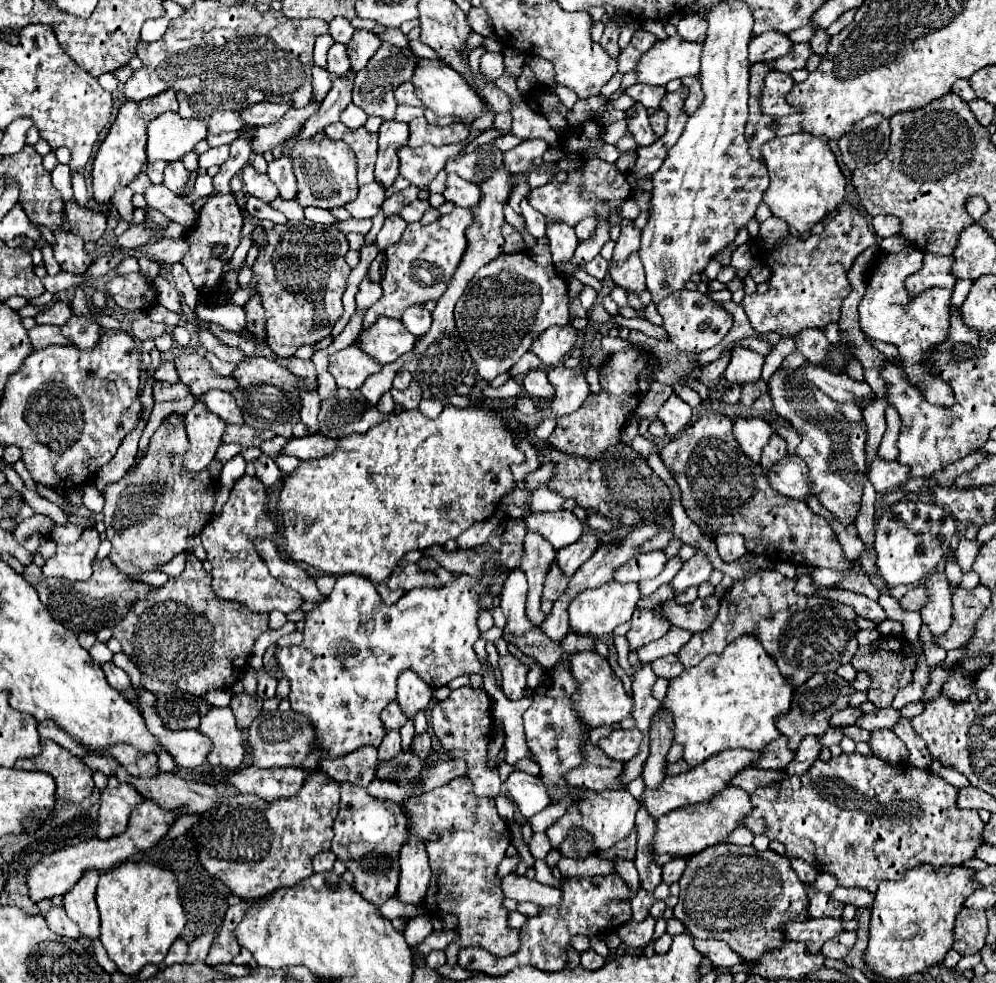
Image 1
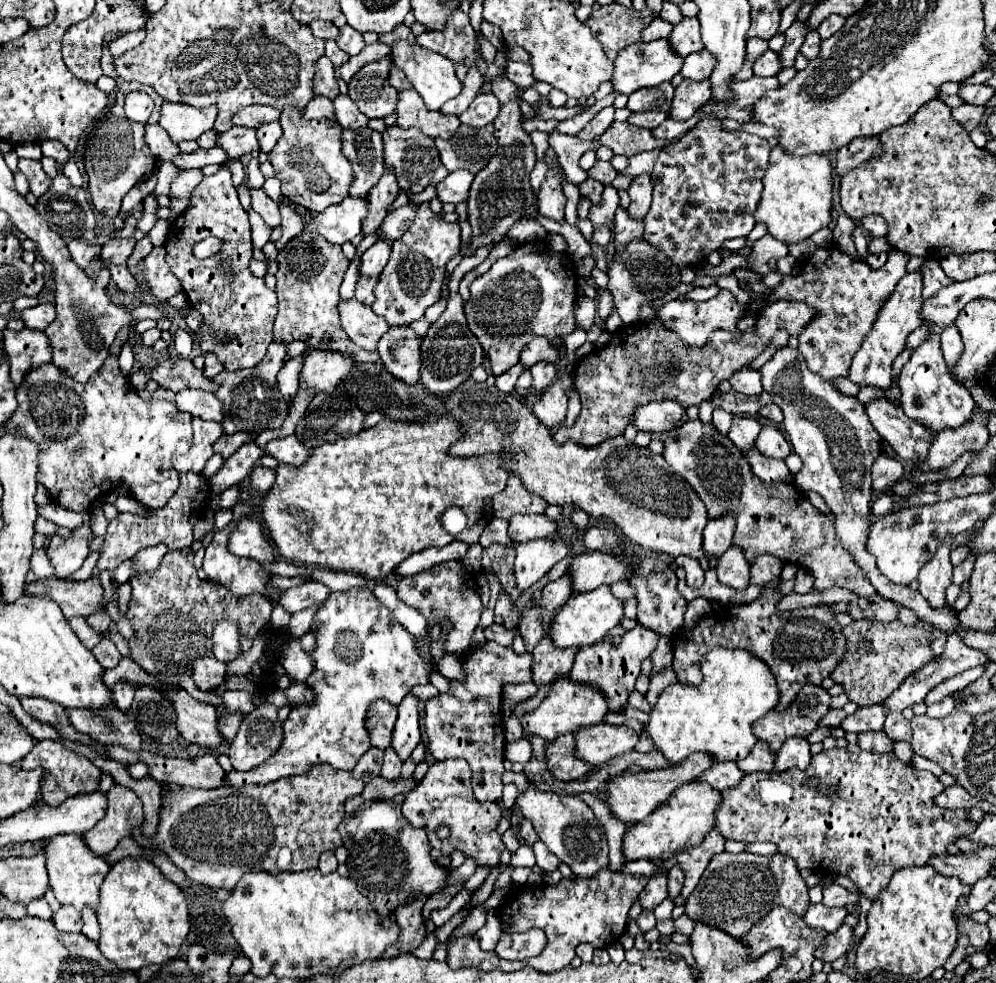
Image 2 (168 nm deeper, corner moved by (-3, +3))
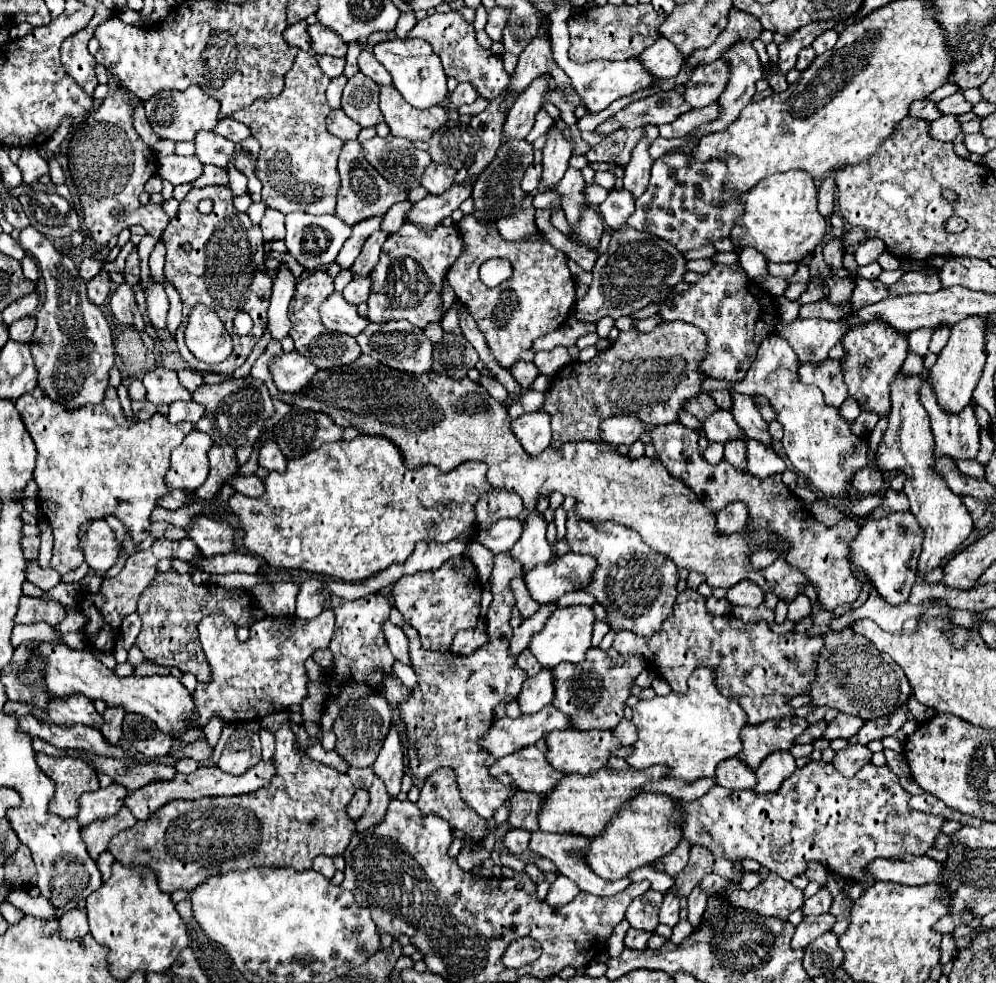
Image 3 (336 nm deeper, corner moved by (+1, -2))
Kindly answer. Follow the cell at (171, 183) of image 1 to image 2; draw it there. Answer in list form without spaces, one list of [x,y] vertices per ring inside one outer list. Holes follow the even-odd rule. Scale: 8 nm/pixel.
[[[157,123],[145,125],[145,131],[145,141],[151,153],[155,153],[159,161],[173,161],[173,157],[179,153],[179,147],[171,141],[171,137],[167,137],[167,131],[163,131]]]

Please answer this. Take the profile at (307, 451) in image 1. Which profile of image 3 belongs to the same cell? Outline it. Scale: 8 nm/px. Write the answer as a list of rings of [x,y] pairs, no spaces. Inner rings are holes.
[[[265,442],[259,450],[259,466],[267,468],[267,470],[283,472],[287,468],[287,458],[275,442]]]

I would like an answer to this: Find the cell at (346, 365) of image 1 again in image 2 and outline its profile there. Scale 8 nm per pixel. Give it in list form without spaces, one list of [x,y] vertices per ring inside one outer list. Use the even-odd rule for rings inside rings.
[[[307,351],[299,373],[297,397],[313,399],[317,393],[331,393],[351,373],[353,361],[339,353]]]

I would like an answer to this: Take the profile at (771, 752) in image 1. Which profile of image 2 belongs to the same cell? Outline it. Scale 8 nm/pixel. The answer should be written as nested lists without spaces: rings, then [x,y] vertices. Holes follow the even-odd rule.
[[[757,741],[755,747],[751,749],[751,753],[743,761],[737,761],[737,765],[739,765],[739,769],[743,769],[743,773],[771,771],[773,763],[775,763],[775,755],[771,753],[771,749],[767,747],[765,741]]]

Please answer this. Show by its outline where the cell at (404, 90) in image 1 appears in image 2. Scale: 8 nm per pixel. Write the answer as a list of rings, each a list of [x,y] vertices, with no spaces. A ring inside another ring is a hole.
[[[395,65],[389,69],[389,83],[391,83],[391,87],[395,87],[397,91],[401,91],[401,89],[411,89],[411,83],[409,83],[407,77],[401,73],[401,69],[395,67]]]

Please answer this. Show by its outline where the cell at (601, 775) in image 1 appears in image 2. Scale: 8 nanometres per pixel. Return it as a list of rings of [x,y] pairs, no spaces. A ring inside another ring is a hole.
[[[565,733],[563,737],[557,737],[553,743],[547,743],[545,763],[547,763],[549,773],[559,781],[573,781],[593,771],[589,763],[575,757],[573,733]]]

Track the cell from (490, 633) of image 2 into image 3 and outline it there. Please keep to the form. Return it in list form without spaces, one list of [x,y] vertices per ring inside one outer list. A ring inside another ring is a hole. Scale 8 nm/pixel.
[[[475,628],[475,630],[463,630],[463,632],[455,634],[451,652],[453,654],[471,654],[479,646],[483,646],[483,644],[487,644],[487,634],[483,630],[479,630],[479,628]]]

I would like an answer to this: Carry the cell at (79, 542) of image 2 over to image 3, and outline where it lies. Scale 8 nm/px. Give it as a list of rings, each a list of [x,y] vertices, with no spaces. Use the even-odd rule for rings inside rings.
[[[35,386],[31,392],[23,394],[15,400],[15,406],[23,418],[23,424],[27,432],[31,434],[35,446],[37,446],[37,466],[35,466],[35,482],[39,486],[39,508],[47,522],[53,528],[55,546],[53,546],[53,558],[51,568],[57,570],[61,576],[77,570],[83,564],[83,548],[79,546],[79,530],[81,526],[105,518],[107,514],[117,516],[125,530],[131,532],[135,544],[141,544],[149,534],[149,516],[153,508],[157,508],[157,502],[169,492],[165,484],[165,474],[169,466],[169,454],[173,448],[177,448],[183,438],[191,432],[191,422],[179,422],[171,424],[163,414],[153,414],[149,420],[131,422],[125,418],[123,408],[119,404],[117,392],[113,386],[105,390],[105,398],[99,404],[87,404],[75,410],[63,408],[63,404],[53,402],[39,386]]]

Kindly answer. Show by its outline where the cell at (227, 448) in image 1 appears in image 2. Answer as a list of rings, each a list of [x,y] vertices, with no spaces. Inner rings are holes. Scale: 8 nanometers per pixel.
[[[213,455],[213,457],[207,461],[205,469],[199,473],[199,477],[201,477],[201,479],[205,479],[205,481],[209,481],[209,479],[211,479],[211,475],[215,475],[221,467],[223,467],[223,459],[221,459],[221,457],[217,457],[217,455]]]

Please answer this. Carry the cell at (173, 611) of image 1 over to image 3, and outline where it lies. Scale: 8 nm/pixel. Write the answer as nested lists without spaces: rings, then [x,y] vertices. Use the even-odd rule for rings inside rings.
[[[175,570],[169,572],[157,572],[153,582],[147,586],[147,590],[141,594],[137,602],[137,614],[143,622],[141,632],[135,640],[135,646],[145,654],[147,660],[159,666],[175,666],[181,672],[191,672],[197,676],[199,682],[211,680],[211,670],[207,666],[205,654],[199,644],[197,624],[203,616],[221,612],[225,616],[231,616],[231,622],[237,626],[249,628],[253,618],[255,598],[251,598],[251,592],[247,590],[227,590],[217,584],[197,586],[191,580],[191,574],[179,574]]]

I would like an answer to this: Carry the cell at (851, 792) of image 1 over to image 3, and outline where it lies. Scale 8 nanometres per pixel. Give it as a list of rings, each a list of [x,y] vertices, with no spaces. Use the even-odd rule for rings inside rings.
[[[813,760],[807,766],[795,770],[787,780],[783,780],[781,788],[769,794],[757,794],[755,790],[727,790],[721,786],[713,786],[703,798],[685,804],[685,826],[683,836],[691,844],[707,846],[715,858],[751,858],[757,860],[771,872],[777,872],[785,880],[799,876],[807,870],[809,862],[823,864],[829,872],[835,872],[843,878],[853,878],[863,888],[875,884],[875,878],[867,874],[867,866],[875,858],[897,858],[903,854],[923,856],[929,848],[933,848],[937,834],[943,828],[943,816],[931,816],[909,806],[911,794],[901,788],[899,778],[891,772],[887,764],[875,766],[867,764],[853,778],[841,776],[831,762]]]

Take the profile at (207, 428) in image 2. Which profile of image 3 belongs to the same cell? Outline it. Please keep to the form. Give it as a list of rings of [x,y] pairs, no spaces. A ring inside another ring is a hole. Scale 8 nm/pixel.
[[[193,428],[179,448],[171,452],[171,466],[167,472],[167,486],[169,490],[197,490],[207,474],[209,474],[209,462],[207,452],[213,446],[213,440]]]

